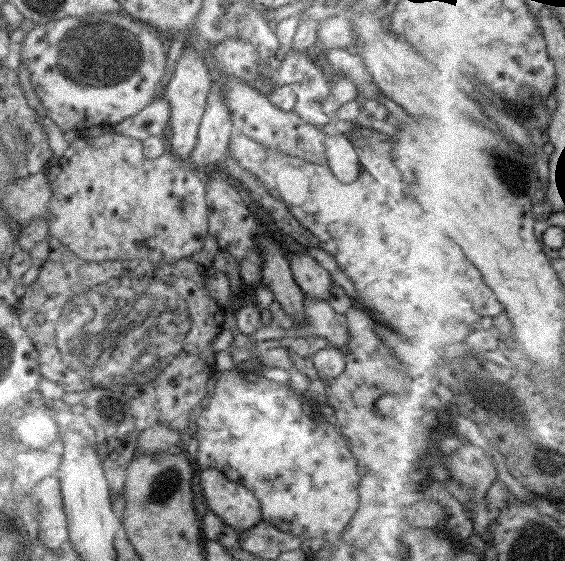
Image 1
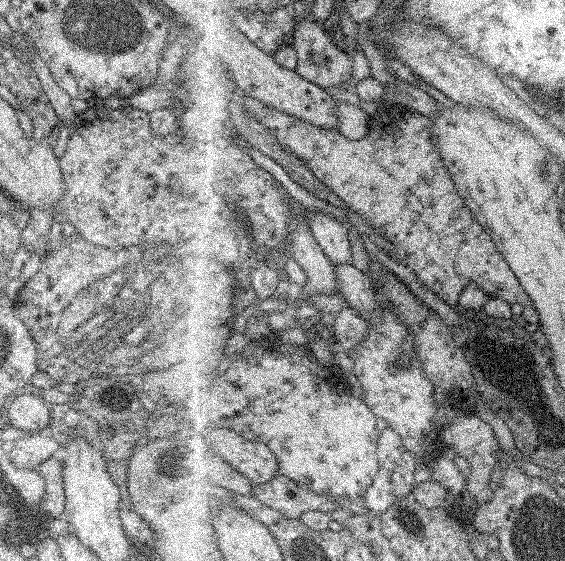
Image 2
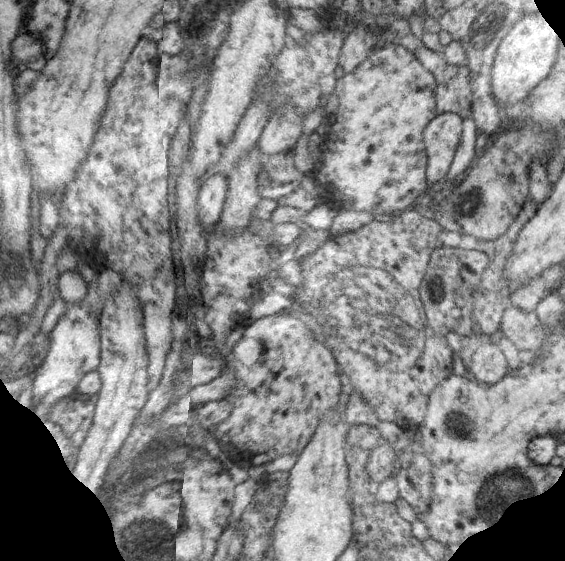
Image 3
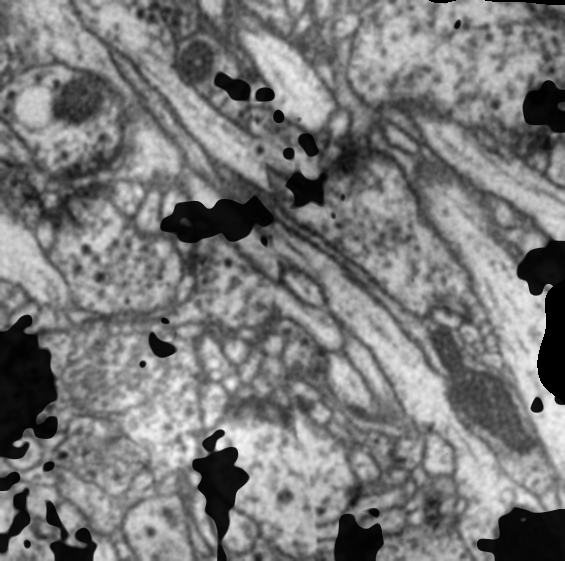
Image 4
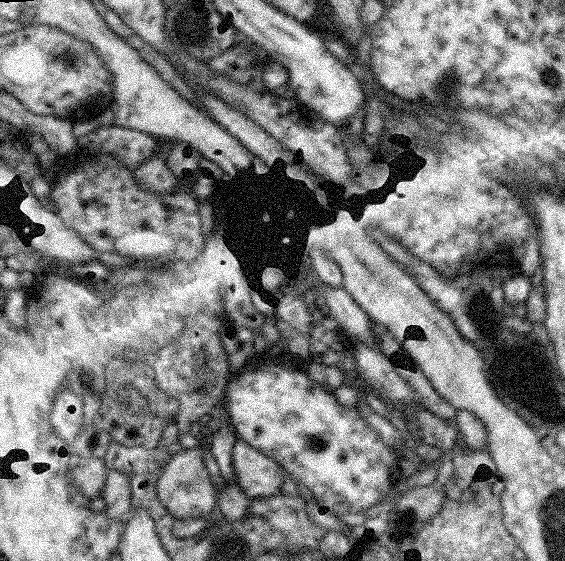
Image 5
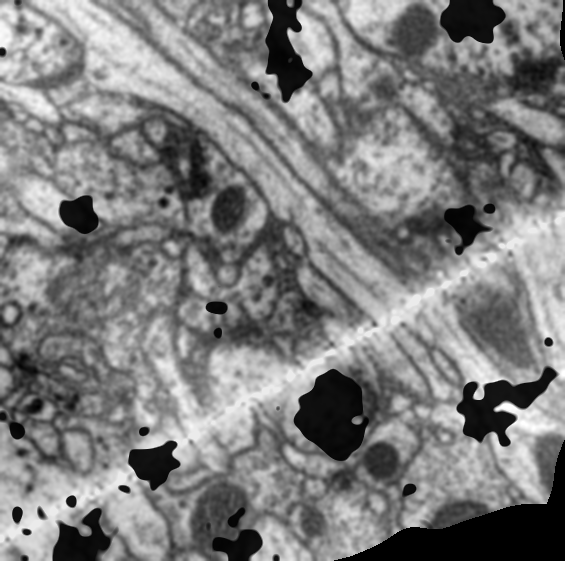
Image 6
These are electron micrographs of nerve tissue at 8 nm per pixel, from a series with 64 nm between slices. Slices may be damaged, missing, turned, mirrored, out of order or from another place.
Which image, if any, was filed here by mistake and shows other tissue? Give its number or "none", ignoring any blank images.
none

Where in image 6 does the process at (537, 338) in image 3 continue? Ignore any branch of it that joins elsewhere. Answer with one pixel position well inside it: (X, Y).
(46, 437)

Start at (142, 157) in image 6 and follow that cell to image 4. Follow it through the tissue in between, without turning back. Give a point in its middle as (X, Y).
(148, 220)

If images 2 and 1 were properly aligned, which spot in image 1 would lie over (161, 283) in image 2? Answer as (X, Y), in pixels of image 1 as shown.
(151, 298)

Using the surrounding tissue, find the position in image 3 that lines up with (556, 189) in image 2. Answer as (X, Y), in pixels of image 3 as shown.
(30, 76)

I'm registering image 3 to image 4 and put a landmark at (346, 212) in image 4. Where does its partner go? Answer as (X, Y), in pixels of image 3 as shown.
(130, 225)

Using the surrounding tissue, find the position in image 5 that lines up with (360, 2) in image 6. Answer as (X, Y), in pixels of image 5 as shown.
(395, 59)

